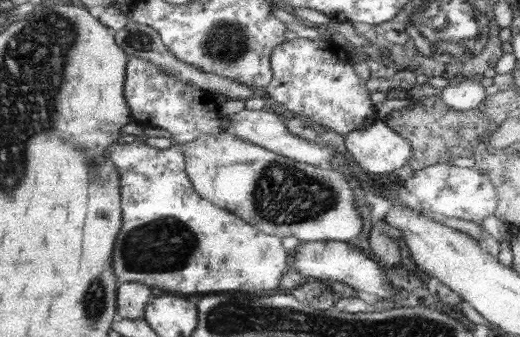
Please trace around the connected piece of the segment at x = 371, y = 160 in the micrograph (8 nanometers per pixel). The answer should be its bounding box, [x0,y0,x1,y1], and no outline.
[344,120,414,174]

